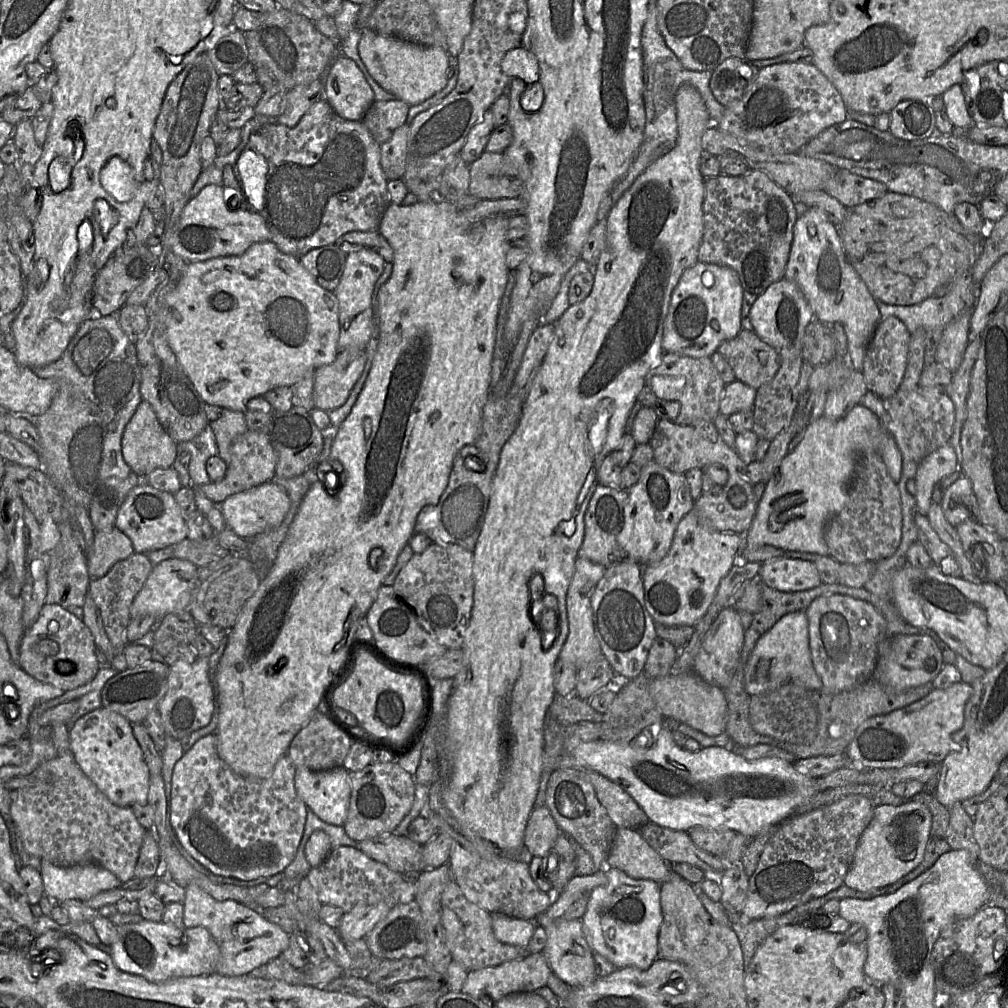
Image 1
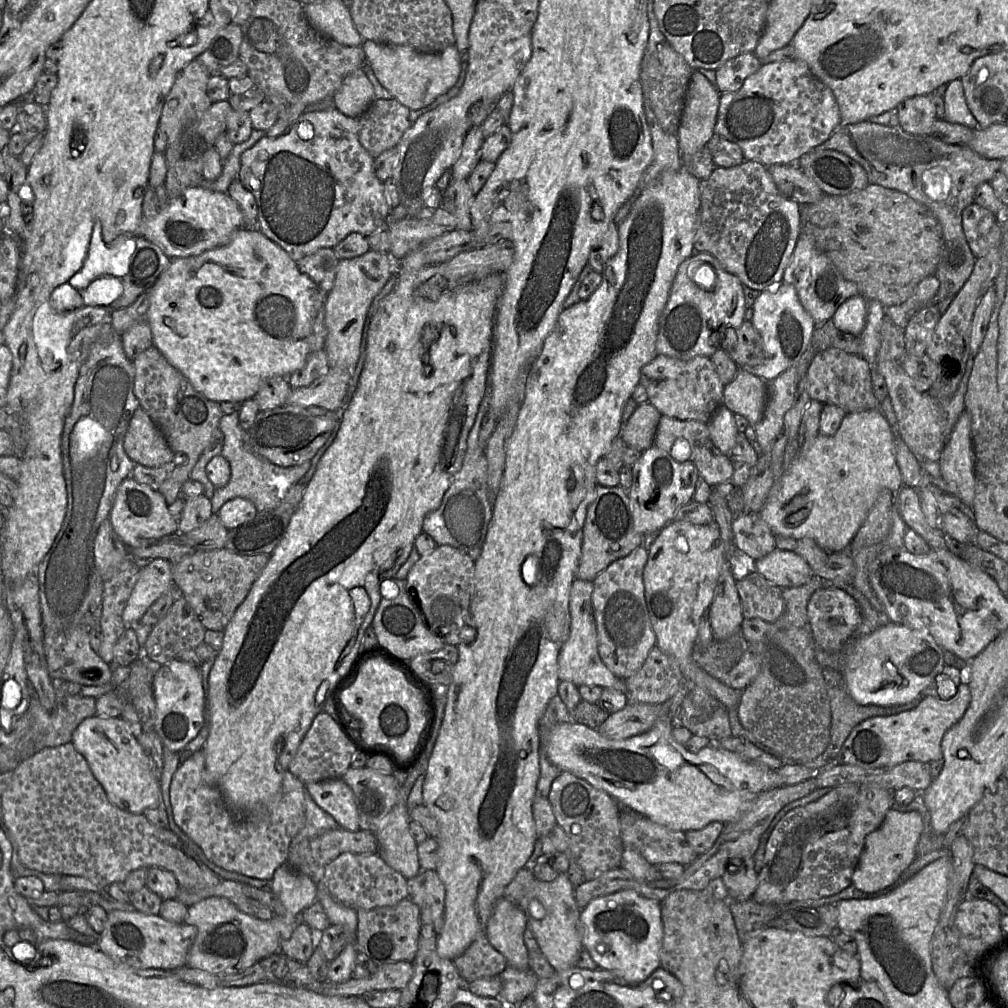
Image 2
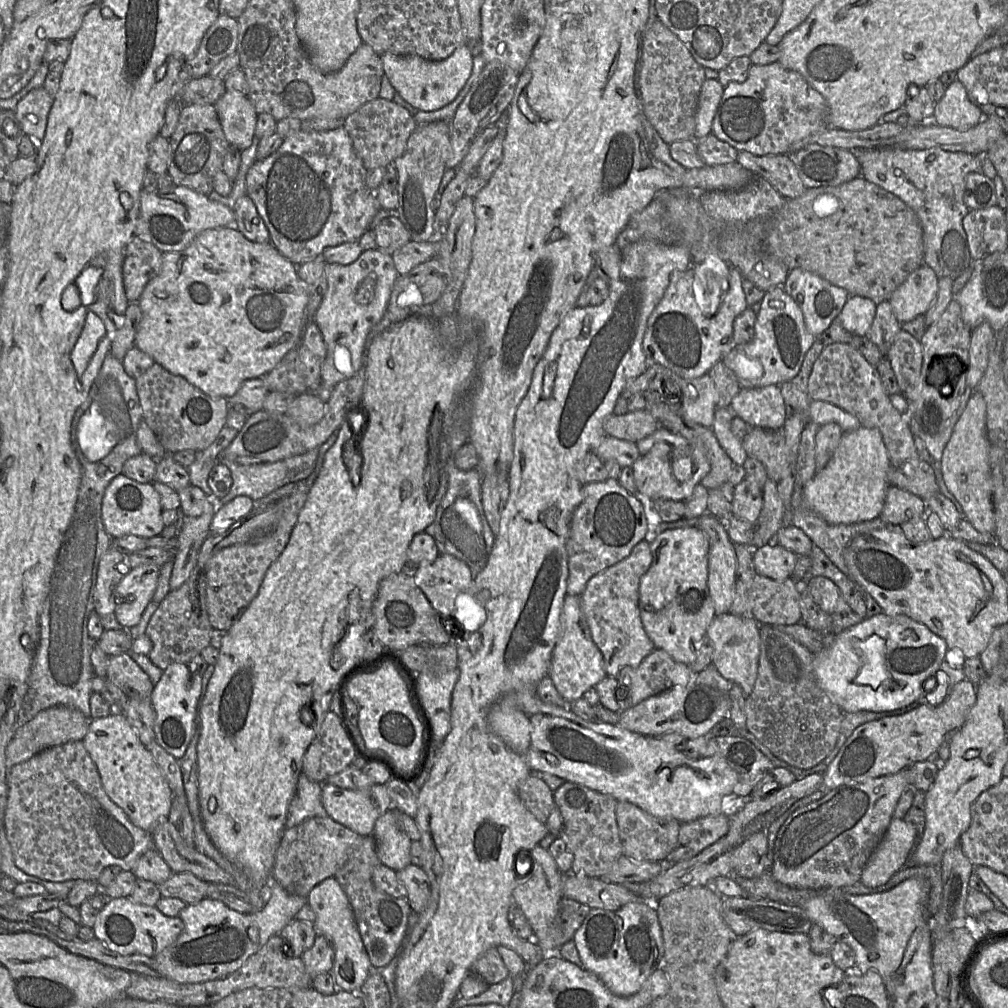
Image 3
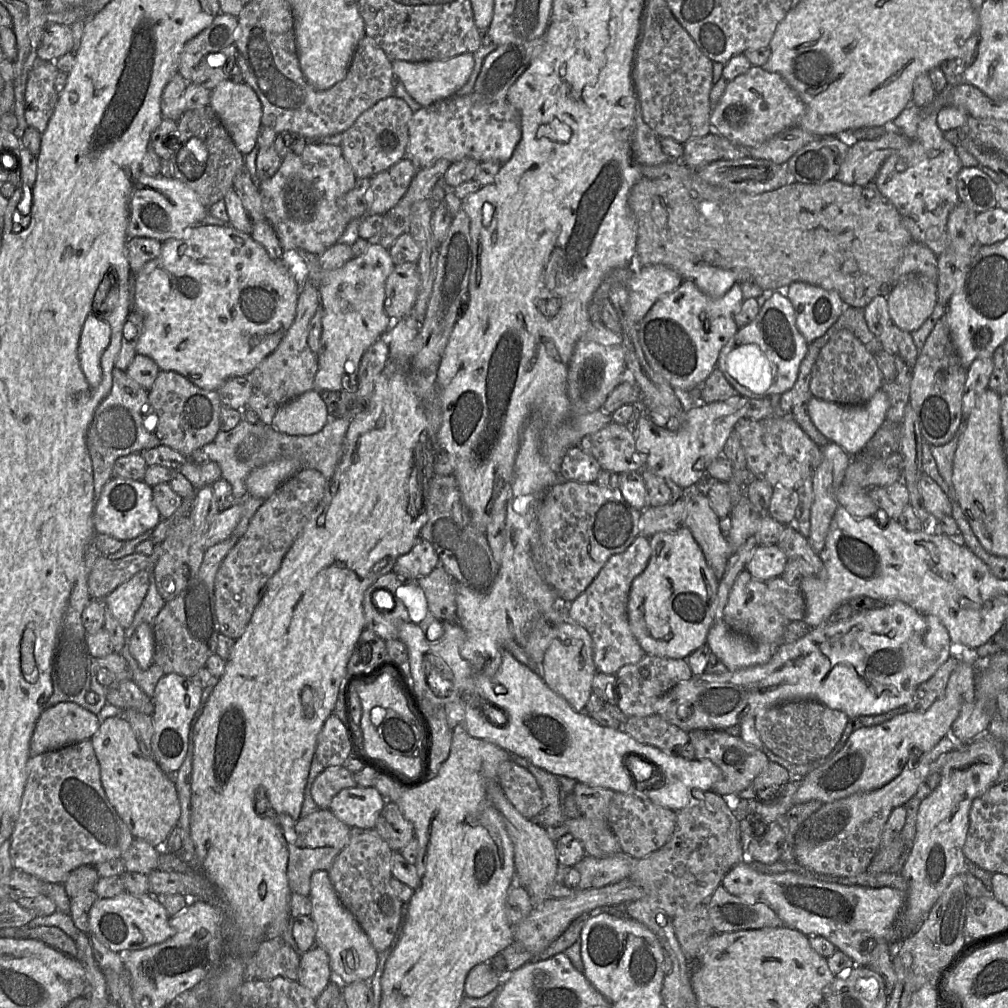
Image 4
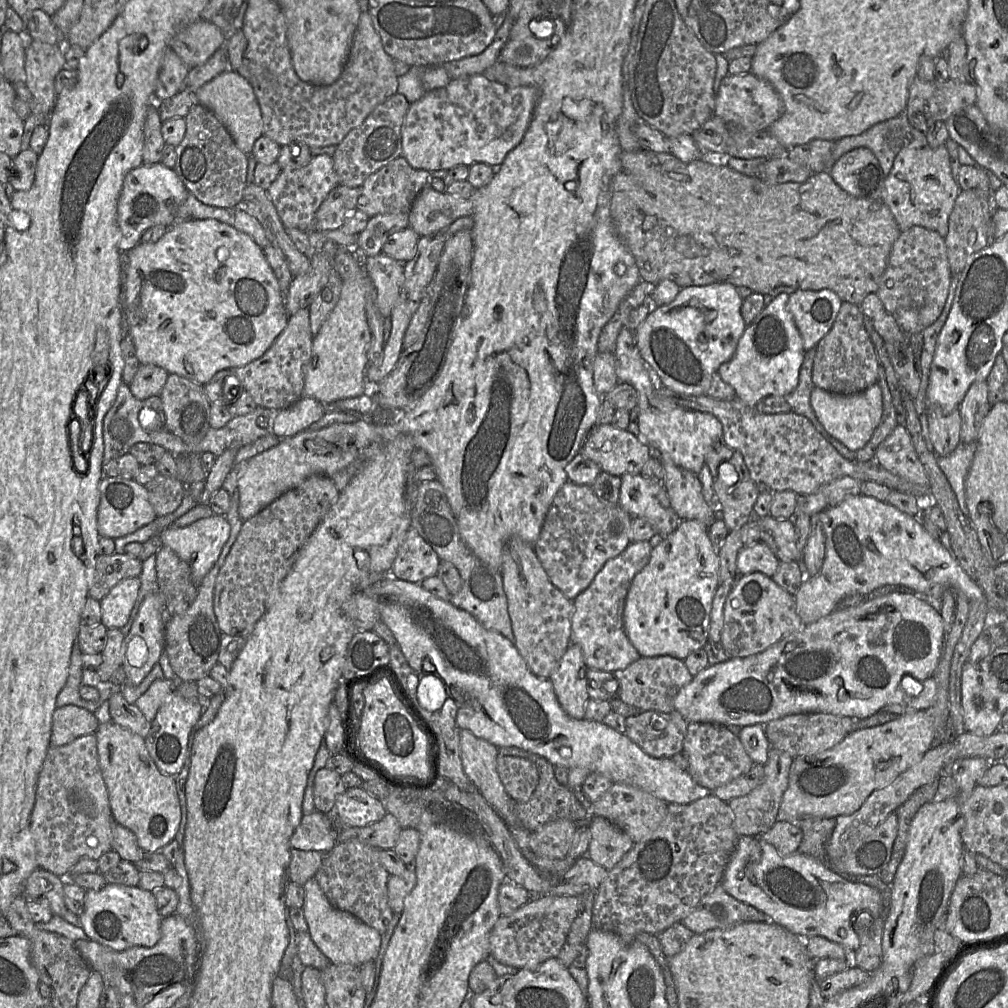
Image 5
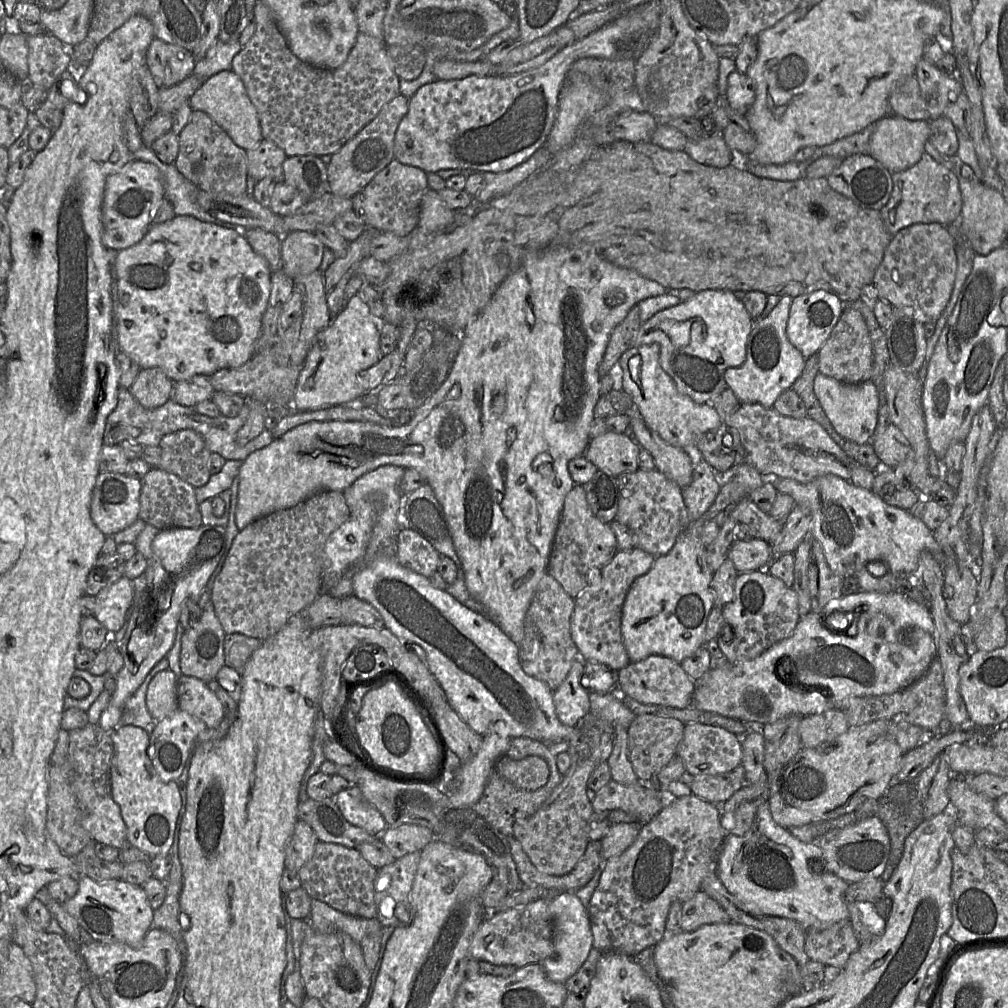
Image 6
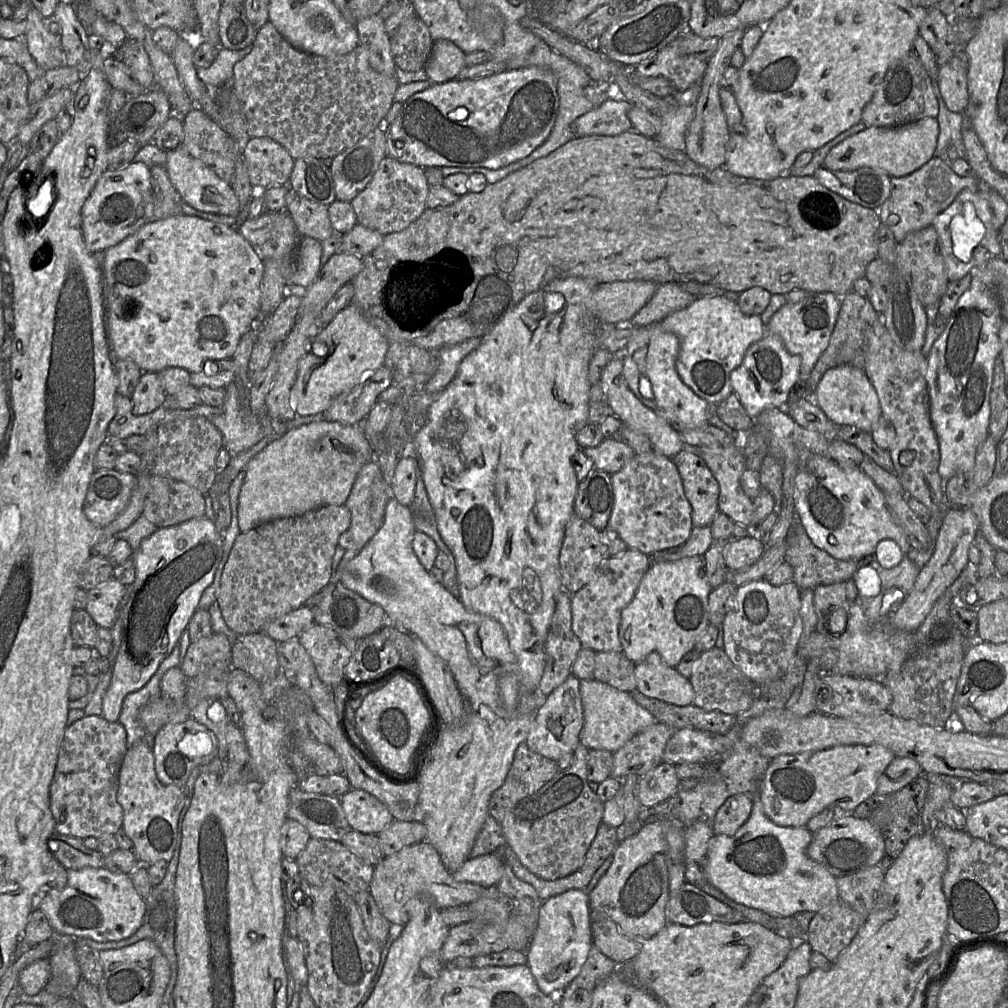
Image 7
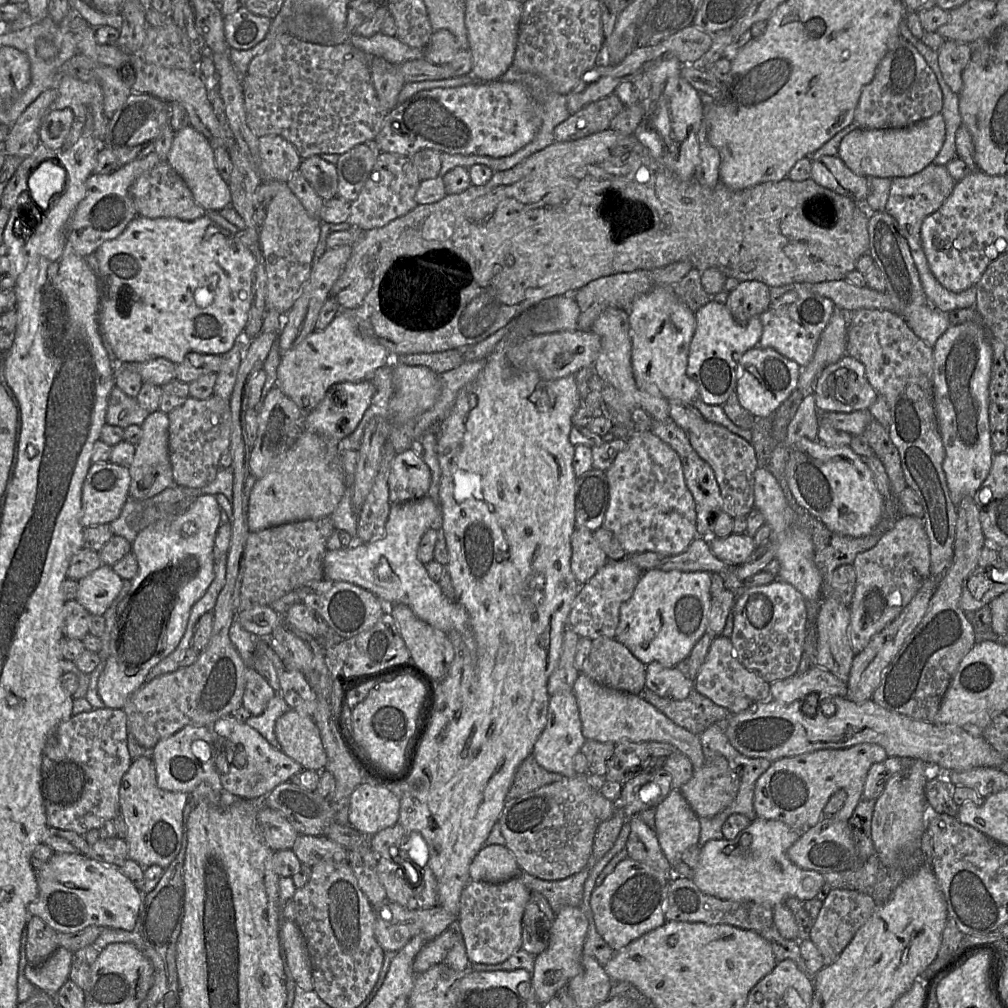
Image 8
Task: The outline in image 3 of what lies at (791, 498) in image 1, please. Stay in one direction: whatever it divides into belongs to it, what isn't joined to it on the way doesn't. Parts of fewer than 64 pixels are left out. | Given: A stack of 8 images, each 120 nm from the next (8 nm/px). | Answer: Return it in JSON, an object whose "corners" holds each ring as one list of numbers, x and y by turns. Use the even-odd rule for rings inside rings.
{"corners":[[864,426,843,432,840,443,826,466,817,471,803,487,803,496,809,508,830,524,854,524,879,517,890,487,888,471,891,462,882,437,877,428]]}

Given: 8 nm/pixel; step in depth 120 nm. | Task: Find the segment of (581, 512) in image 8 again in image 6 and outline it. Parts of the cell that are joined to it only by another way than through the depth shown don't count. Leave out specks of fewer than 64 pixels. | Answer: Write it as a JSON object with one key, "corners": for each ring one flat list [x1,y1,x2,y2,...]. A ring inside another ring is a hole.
{"corners":[[597,470,593,478,583,484,583,488,594,515,604,523,612,523,619,505,617,477]]}

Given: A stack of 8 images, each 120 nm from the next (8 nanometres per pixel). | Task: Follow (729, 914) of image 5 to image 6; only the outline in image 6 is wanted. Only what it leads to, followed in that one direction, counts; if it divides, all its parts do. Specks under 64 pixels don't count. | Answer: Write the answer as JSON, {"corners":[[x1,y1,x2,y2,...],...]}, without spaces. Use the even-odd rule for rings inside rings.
{"corners":[[702,890,681,903,680,931,691,932,706,924,728,922,731,918,727,912]]}

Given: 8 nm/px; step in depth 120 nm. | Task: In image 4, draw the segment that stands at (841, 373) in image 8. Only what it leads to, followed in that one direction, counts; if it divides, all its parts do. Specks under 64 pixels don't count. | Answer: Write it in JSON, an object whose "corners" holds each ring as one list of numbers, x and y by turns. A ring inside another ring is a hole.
{"corners":[[882,389,876,391,870,400,859,405,842,405,813,396,808,402,808,414,819,432,829,441,841,446,851,456,863,451,875,432,885,422,888,408,889,399]]}

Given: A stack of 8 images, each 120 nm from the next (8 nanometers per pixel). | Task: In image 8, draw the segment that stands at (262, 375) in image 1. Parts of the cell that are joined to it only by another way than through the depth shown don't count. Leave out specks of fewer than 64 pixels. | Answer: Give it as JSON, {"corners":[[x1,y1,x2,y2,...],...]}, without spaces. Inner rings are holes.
{"corners":[[207,215,192,221,174,217,135,217,115,239,105,241,95,252,99,263,99,325,118,363,166,358,181,363,189,353,228,352,244,331,253,300,257,258,235,234]]}

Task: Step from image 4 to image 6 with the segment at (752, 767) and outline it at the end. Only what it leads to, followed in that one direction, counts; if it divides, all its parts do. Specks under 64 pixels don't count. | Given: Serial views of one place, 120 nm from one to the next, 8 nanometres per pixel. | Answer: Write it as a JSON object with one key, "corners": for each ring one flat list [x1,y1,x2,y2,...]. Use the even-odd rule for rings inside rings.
{"corners":[[702,723,686,724,684,735,677,746,676,755,685,765,687,776,718,775,742,766,741,739,724,728]]}

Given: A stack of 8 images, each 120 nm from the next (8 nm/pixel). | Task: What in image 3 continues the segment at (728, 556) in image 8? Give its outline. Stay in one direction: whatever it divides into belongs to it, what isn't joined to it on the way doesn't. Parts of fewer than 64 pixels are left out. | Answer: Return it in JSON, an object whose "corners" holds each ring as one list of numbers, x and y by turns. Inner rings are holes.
{"corners":[[776,541,753,549,752,561,757,575,776,581,791,578,797,555,775,544]]}

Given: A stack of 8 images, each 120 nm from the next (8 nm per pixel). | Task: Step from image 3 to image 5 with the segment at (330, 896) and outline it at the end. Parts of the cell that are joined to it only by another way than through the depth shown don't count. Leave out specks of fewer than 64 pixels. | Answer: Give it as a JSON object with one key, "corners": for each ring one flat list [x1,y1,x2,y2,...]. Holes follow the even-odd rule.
{"corners":[[314,877,305,883,303,888,305,891,303,911,308,932,314,944,329,961,336,965,357,968,366,962,375,961,380,951,382,935,352,914,333,906]]}

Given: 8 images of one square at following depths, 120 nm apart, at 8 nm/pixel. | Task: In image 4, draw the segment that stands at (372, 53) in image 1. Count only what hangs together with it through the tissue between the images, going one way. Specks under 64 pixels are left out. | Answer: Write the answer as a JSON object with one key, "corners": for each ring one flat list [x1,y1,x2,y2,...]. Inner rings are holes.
{"corners":[[465,53,450,59,408,62,403,60,392,61,393,73,409,95,421,106,452,97,467,82,474,66,474,57]]}

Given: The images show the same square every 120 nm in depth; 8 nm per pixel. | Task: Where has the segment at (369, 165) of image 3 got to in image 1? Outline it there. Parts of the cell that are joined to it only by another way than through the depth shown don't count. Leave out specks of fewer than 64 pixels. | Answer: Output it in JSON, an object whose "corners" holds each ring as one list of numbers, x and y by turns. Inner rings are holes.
{"corners":[[400,100,374,101,363,117,363,123,380,145,406,123,411,105]]}

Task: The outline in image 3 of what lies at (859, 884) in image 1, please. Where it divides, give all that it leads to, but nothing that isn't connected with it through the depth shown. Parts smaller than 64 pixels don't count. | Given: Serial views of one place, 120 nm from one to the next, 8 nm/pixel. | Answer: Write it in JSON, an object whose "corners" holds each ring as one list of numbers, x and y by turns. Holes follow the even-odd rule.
{"corners":[[893,817,870,855,859,881,871,888,885,884,902,868,915,837,913,824]]}

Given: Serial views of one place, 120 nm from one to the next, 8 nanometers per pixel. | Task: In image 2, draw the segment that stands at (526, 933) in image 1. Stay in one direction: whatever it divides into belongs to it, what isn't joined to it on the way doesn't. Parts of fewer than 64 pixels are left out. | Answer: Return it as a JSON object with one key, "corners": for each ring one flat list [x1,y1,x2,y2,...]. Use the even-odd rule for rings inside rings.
{"corners":[[504,898,494,905,486,927,489,943,504,956,508,966,519,970,529,969,529,951,523,940,527,927,522,910]]}

